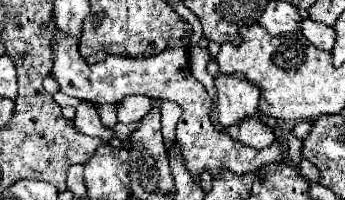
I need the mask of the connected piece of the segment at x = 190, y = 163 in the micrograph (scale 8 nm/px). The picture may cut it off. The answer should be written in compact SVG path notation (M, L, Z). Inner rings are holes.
M54 20L48 22L46 28L48 26L54 26L54 36L52 36L54 64L52 64L50 76L58 82L60 92L84 102L92 102L92 104L120 104L124 98L132 94L142 94L148 98L172 100L182 108L182 116L176 126L176 140L184 156L184 166L194 180L200 182L202 172L210 172L212 178L222 174L224 170L230 170L234 174L250 174L258 170L260 166L266 166L272 162L284 162L282 142L274 142L272 146L264 150L256 150L242 142L232 140L226 134L226 130L220 130L212 124L210 120L212 96L190 72L186 48L170 48L170 50L164 50L162 54L144 56L144 58L108 56L106 60L98 62L98 66L88 66L78 52L76 36L68 36L66 32L62 32Z

